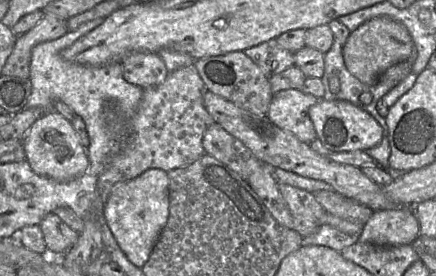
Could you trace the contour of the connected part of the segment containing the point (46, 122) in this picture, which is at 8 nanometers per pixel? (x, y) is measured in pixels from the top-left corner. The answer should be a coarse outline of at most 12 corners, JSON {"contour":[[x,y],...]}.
{"contour":[[44,112],[23,137],[38,175],[68,181],[89,158],[70,121]]}

